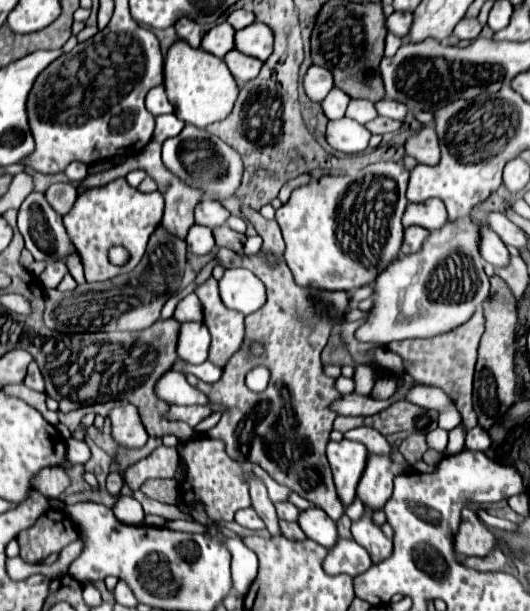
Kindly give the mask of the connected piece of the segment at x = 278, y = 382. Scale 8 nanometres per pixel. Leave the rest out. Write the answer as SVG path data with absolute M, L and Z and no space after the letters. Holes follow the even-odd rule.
M243 205L241 210L263 238L263 254L247 258L221 248L217 252L217 262L225 268L243 266L255 272L257 278L261 278L267 286L267 304L245 318L245 348L241 348L229 360L219 382L207 384L193 374L187 374L187 380L191 386L199 388L209 398L209 402L221 404L225 408L219 424L207 434L225 442L225 450L233 460L257 462L275 482L287 486L301 498L309 500L313 506L325 510L325 514L337 522L343 516L343 504L337 500L325 446L333 430L333 420L337 418L327 406L341 394L335 390L335 378L323 374L319 356L327 344L333 324L341 322L347 312L349 294L297 286L291 270L283 260L285 242L279 224L275 220L263 218L258 211L248 206ZM269 254L279 258L275 266L265 260ZM251 344L259 344L263 354L253 356L249 352ZM255 364L265 364L271 370L269 388L259 394L245 388L245 374Z

